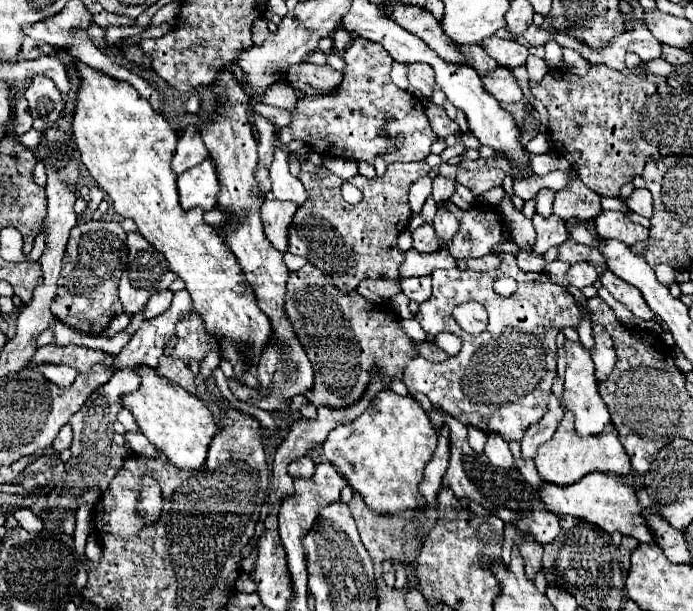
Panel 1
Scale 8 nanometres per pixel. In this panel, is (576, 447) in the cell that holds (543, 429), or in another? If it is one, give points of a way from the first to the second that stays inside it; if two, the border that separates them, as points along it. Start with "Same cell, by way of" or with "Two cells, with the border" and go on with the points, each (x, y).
Two cells, with the border (533, 460), (536, 457), (538, 448), (544, 442), (550, 440), (550, 438), (554, 435), (557, 425), (560, 423), (560, 420), (562, 420), (565, 413)

